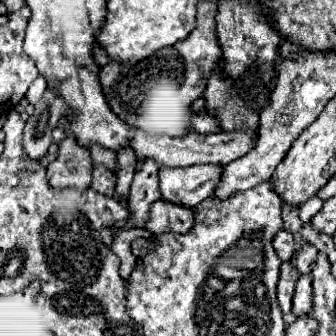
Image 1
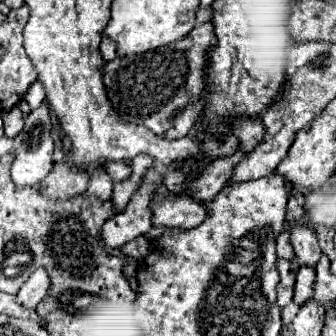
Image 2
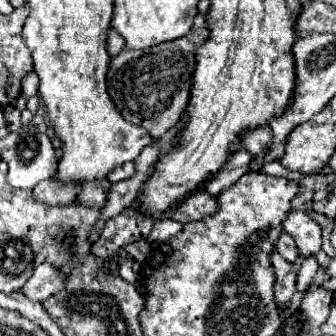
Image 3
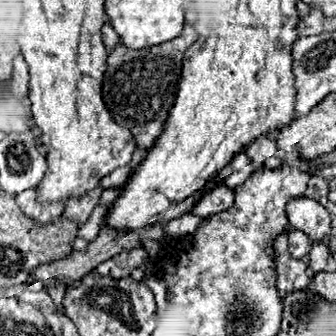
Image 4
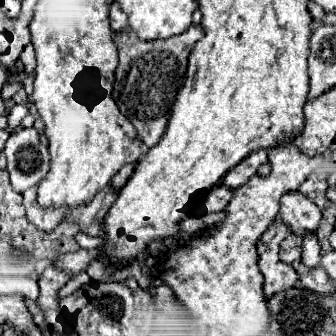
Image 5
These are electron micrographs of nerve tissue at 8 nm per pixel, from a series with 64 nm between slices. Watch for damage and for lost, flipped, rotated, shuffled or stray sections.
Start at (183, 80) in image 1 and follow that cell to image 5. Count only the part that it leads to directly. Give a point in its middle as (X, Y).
(151, 72)

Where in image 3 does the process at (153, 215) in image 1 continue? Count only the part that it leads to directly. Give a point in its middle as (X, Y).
(199, 205)

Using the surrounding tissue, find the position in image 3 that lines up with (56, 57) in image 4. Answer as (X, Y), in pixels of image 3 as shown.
(65, 53)

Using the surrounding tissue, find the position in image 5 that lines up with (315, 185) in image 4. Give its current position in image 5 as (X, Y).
(306, 189)

